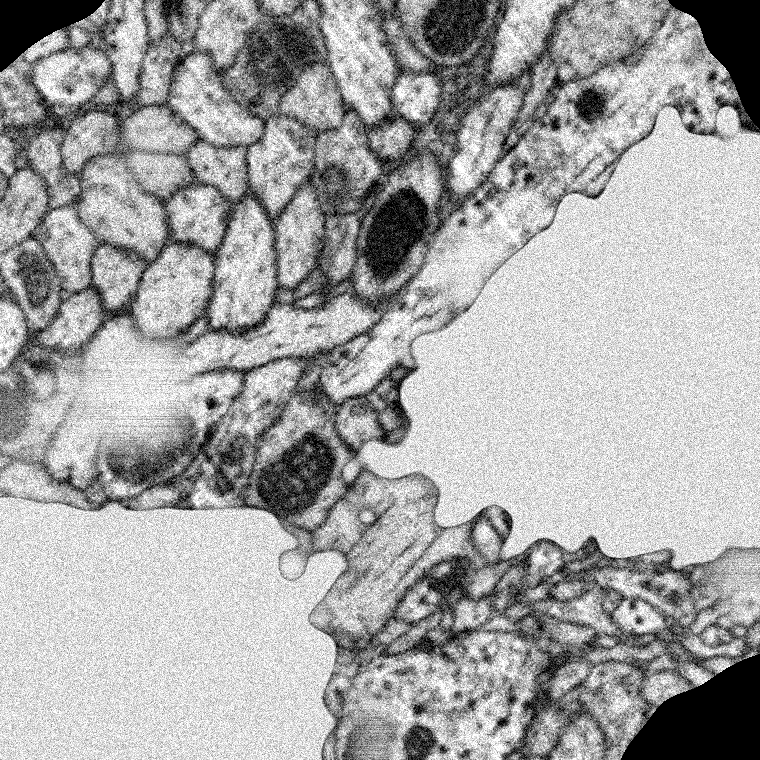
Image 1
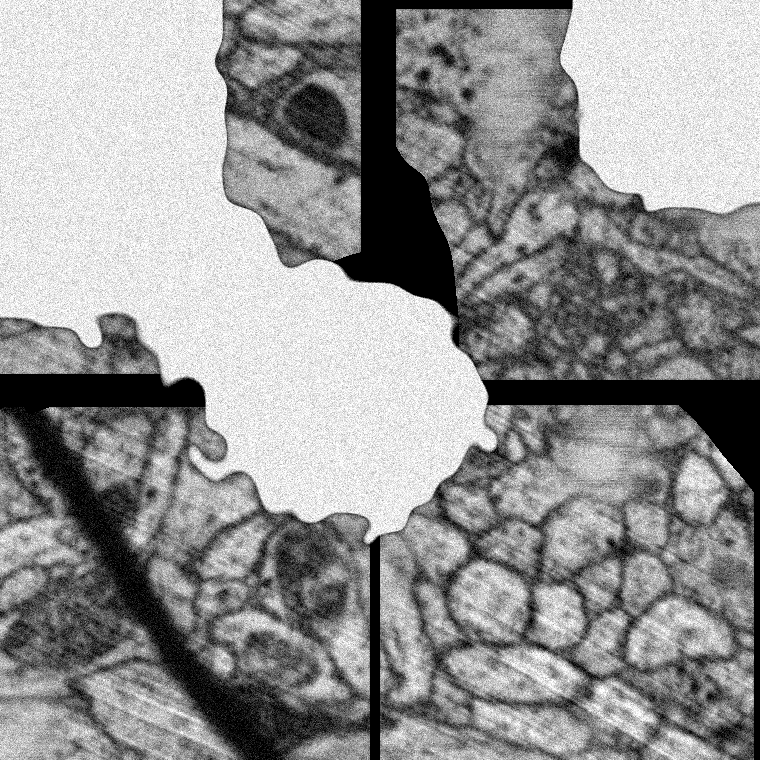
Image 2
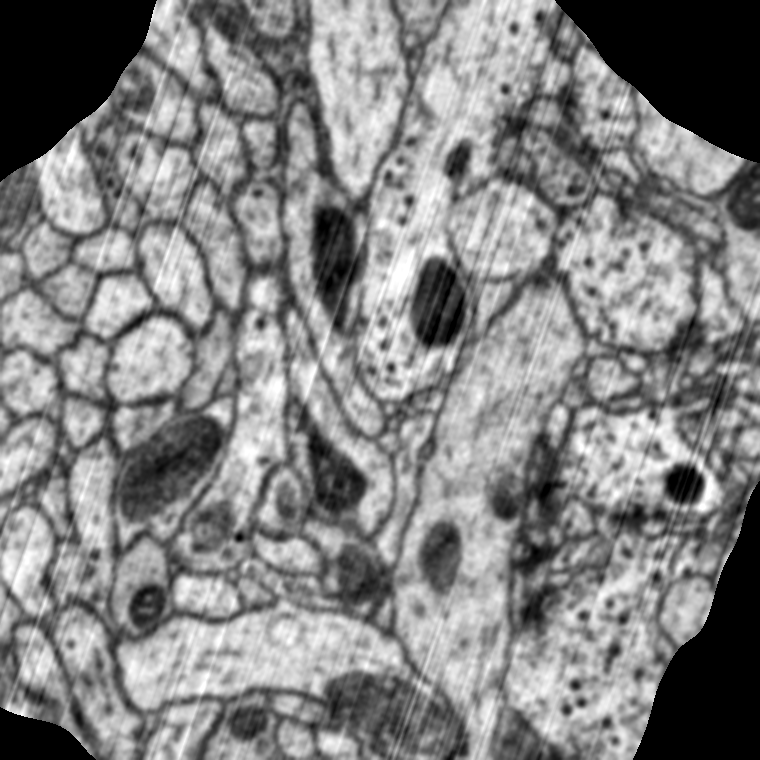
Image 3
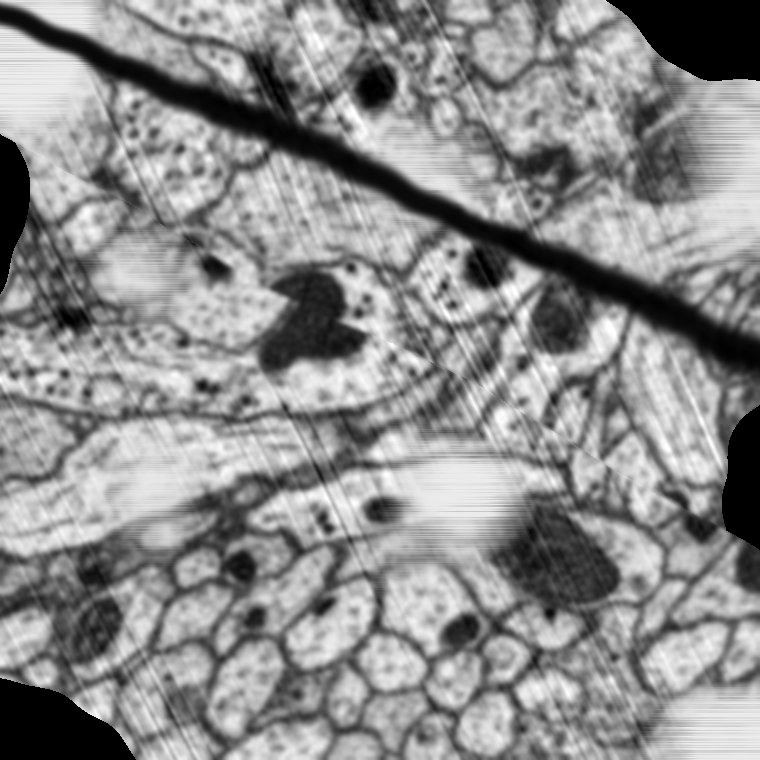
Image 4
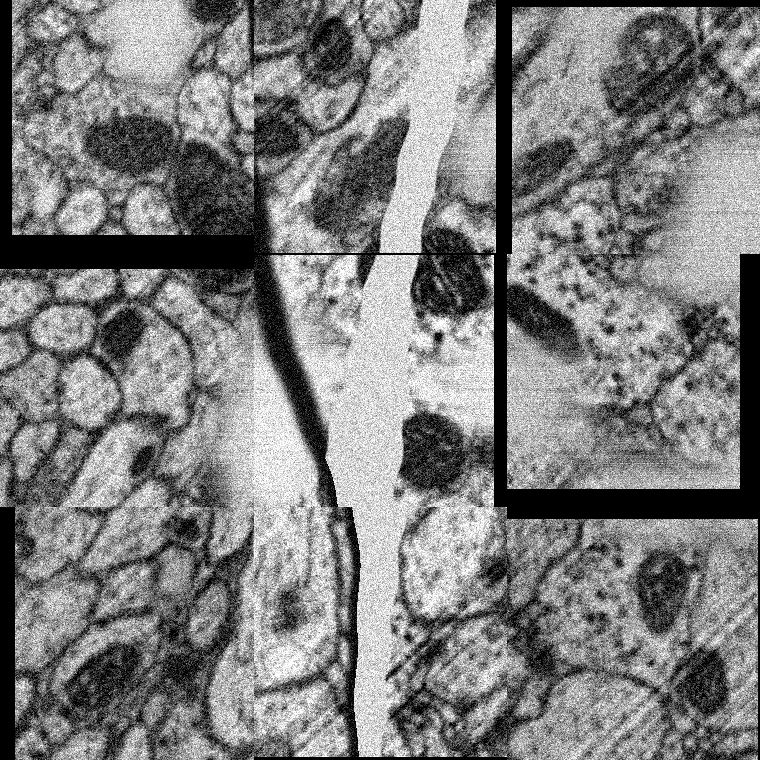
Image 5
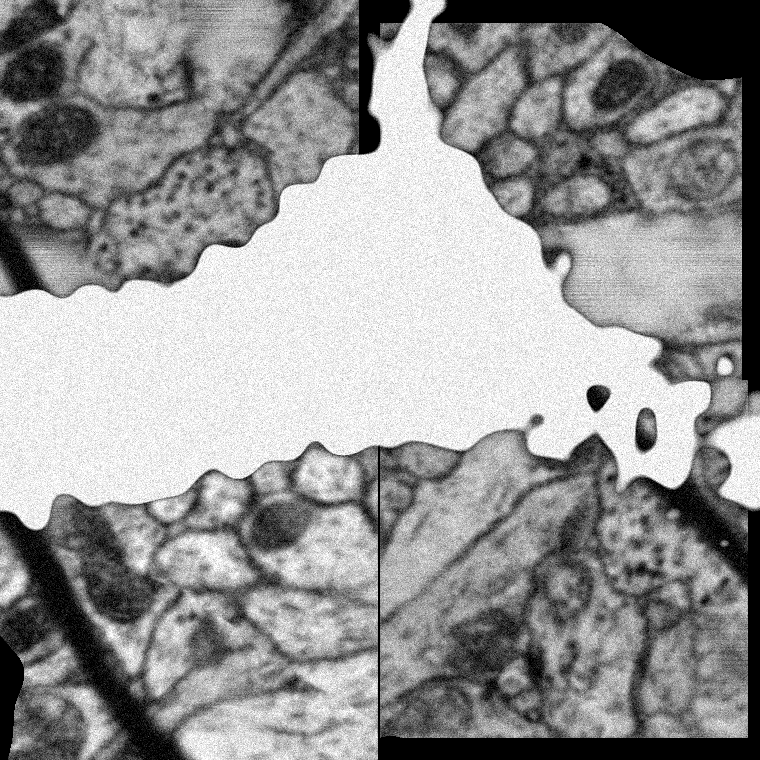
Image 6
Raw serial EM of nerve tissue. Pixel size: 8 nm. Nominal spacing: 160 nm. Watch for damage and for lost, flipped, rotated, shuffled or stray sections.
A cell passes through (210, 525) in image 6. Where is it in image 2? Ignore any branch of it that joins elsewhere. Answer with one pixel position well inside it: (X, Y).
(464, 505)

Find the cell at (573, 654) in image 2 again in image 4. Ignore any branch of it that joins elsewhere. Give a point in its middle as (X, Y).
(347, 694)

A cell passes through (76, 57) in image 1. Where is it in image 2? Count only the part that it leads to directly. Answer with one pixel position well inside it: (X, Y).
(698, 492)

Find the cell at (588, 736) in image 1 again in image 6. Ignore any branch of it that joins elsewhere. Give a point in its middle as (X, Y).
(667, 686)

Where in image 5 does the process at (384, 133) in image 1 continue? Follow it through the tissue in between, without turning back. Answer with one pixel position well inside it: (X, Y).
(179, 567)

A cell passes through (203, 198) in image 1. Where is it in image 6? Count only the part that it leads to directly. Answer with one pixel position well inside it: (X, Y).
(326, 475)

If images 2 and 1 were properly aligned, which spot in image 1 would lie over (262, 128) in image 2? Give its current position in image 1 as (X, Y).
(467, 66)

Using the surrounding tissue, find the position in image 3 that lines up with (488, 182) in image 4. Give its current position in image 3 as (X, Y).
(552, 568)

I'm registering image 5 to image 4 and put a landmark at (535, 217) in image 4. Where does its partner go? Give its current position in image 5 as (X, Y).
(577, 214)

